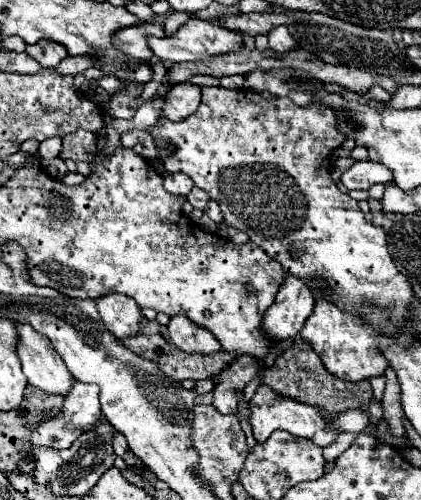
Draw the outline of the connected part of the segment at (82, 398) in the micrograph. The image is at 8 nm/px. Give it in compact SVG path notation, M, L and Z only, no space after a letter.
M75 383L63 403L61 413L55 419L45 419L43 423L39 423L41 427L31 433L31 449L41 445L53 449L67 449L85 429L93 427L99 417L99 387Z

